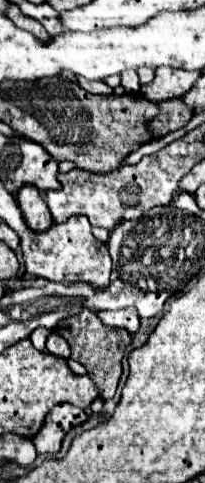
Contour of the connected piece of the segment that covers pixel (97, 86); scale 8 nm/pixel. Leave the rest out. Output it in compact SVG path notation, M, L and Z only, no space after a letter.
M78 77L78 83L80 83L86 91L90 91L90 93L100 93L100 95L112 93L112 89L110 89L104 81L88 81L88 79L84 79L84 77Z

